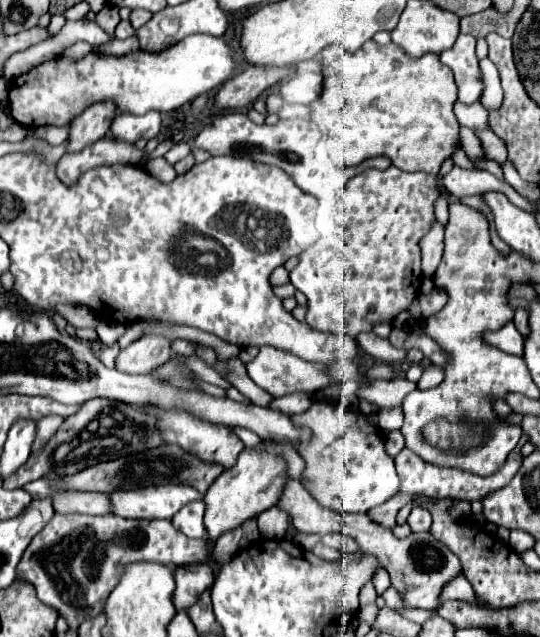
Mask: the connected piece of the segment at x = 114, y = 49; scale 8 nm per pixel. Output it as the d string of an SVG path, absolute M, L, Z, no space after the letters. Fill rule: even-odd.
M127 38L127 40L109 40L107 44L103 46L97 46L93 48L101 54L111 54L111 56L121 56L121 54L129 54L133 50L139 50L139 42L137 38Z

